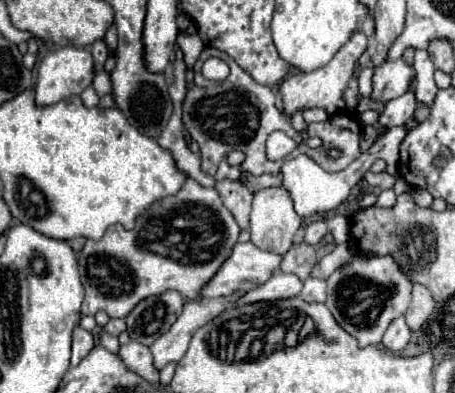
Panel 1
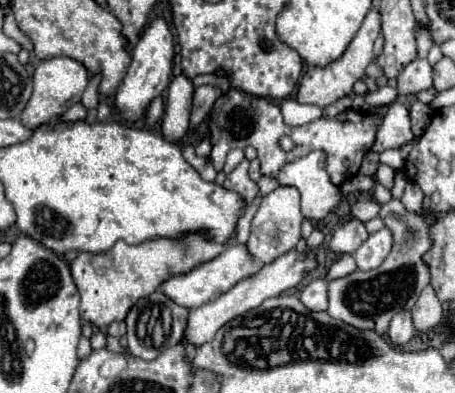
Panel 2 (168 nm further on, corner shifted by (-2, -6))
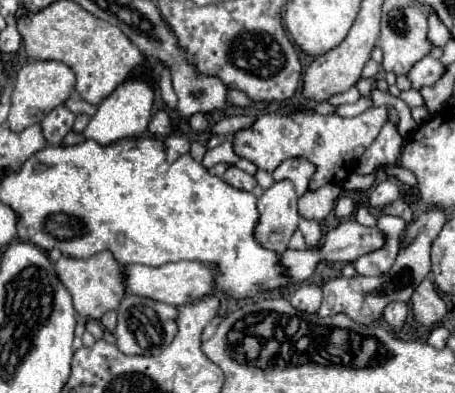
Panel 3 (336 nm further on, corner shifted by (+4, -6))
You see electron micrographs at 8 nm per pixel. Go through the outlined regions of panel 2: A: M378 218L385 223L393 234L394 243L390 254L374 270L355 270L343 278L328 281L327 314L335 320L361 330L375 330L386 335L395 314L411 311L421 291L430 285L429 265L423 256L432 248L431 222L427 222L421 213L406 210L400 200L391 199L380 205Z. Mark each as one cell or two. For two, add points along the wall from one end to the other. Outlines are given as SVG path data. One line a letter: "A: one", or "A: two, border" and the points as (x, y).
A: one

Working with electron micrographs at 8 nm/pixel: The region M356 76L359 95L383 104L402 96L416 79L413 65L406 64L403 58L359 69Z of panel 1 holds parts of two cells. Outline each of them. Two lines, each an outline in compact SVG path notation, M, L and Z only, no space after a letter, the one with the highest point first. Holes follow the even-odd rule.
M403 58L386 61L372 69L372 92L368 97L383 104L402 96L416 79L413 65L406 64Z
M371 67L359 69L356 76L356 79L359 81L359 95L367 98L372 92L373 69Z

